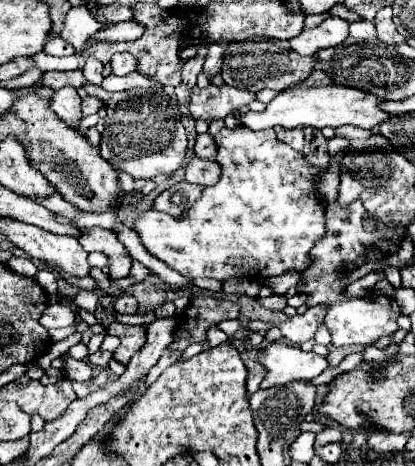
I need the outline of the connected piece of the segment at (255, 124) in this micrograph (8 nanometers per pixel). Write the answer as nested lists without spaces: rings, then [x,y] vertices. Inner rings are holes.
[[[324,85],[324,87],[294,87],[294,89],[286,89],[282,93],[278,93],[268,107],[262,113],[244,113],[240,117],[242,125],[250,127],[250,129],[270,129],[270,127],[284,127],[284,129],[296,129],[296,127],[340,127],[340,125],[352,125],[352,127],[360,127],[360,129],[374,129],[380,127],[380,123],[384,123],[390,117],[396,117],[388,111],[384,111],[380,107],[380,103],[384,103],[384,97],[378,97],[370,91],[364,89],[354,89],[354,87],[346,87],[346,85]]]

